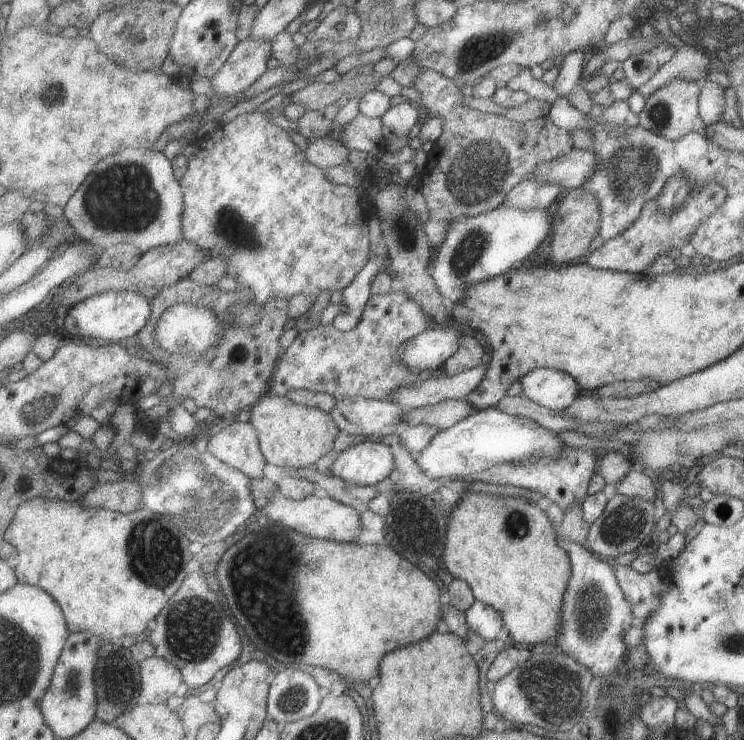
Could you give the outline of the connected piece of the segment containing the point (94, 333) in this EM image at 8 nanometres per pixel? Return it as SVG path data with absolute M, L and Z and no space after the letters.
M105 291L78 302L68 309L65 316L67 330L73 336L106 340L107 343L123 343L125 338L135 336L151 316L150 299L139 296L135 291Z

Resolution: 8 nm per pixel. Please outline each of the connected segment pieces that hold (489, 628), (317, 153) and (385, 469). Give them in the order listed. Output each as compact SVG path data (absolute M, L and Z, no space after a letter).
M474 599L465 613L468 630L475 632L485 642L486 640L495 640L497 632L501 630L502 617L497 609Z
M321 137L310 142L305 152L312 163L325 170L347 163L351 154L346 144L330 137Z
M373 439L347 448L328 470L360 485L375 485L389 478L395 469L396 458L392 446L381 439Z

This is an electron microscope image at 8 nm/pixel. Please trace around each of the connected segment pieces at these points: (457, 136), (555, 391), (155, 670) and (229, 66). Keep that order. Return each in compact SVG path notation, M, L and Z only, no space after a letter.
M436 70L421 71L413 88L420 93L419 105L424 105L433 117L441 117L444 122L443 134L436 140L433 150L428 154L427 163L417 180L418 190L423 194L429 209L429 219L453 221L495 209L503 204L507 194L518 182L532 174L539 163L563 156L574 147L569 131L557 128L547 115L524 123L516 123L503 115L477 112L477 109L467 110L467 105L461 104L461 100L466 96L459 91L460 86Z
M543 367L533 369L518 381L524 397L551 410L565 411L580 389L570 374Z
M151 657L140 664L142 668L141 701L151 704L167 702L175 694L186 691L181 670L170 660Z
M249 37L238 47L211 79L212 93L219 98L229 98L247 90L266 73L265 66L274 53L271 39Z

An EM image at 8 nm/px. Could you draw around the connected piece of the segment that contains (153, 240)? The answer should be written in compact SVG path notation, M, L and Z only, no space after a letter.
M125 147L95 165L92 173L87 176L63 210L72 230L85 242L103 248L131 243L146 253L153 247L170 245L185 239L182 223L183 209L184 190L180 180L175 176L171 159L164 151L147 147Z

